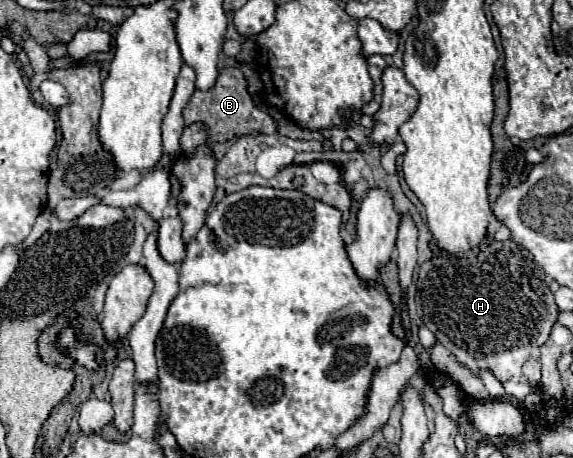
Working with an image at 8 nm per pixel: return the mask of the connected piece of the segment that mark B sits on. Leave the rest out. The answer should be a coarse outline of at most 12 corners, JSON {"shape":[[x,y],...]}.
{"shape":[[239,67],[195,91],[185,125],[207,123],[211,141],[277,131],[253,105]]}

